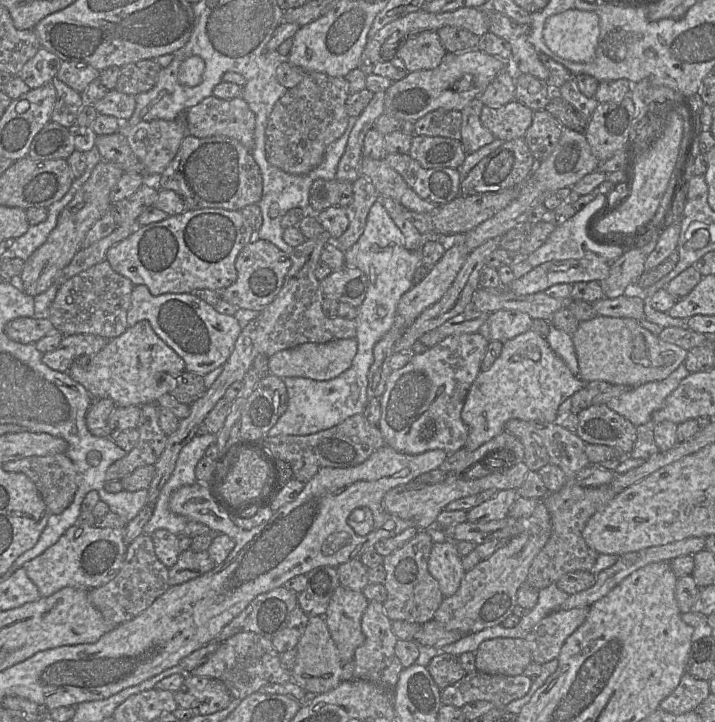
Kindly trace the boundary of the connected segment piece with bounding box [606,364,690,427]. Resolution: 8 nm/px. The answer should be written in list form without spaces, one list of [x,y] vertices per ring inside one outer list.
[[[681,364],[672,374],[661,381],[649,382],[614,397],[607,406],[629,420],[635,427],[651,423],[653,412],[677,389],[690,372]]]

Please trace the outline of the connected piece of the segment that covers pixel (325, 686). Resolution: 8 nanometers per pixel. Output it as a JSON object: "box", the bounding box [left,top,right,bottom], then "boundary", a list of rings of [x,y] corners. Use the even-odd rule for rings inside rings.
{"box":[291,616,343,695],"boundary":[[[309,616],[308,623],[302,630],[302,636],[296,646],[296,650],[296,662],[291,672],[292,679],[309,695],[329,692],[341,683],[343,661],[324,617]]]}

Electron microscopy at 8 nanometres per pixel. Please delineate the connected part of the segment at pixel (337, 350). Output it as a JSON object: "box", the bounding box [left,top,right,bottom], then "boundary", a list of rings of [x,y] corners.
{"box":[269,338,357,381],"boundary":[[[355,338],[332,340],[327,343],[304,343],[278,351],[269,358],[270,373],[280,378],[303,377],[317,381],[333,379],[350,368],[357,353]]]}

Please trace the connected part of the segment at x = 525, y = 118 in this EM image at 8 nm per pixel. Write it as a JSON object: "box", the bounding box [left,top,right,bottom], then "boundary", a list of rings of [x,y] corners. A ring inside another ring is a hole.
{"box":[480,100,534,142],"boundary":[[[513,100],[501,106],[482,108],[480,120],[496,139],[503,142],[523,138],[531,126],[534,111]]]}

